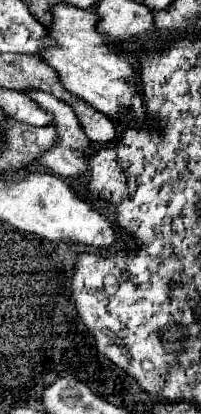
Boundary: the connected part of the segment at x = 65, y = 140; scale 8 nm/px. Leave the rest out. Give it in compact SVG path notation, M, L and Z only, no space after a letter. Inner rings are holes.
M26 90L26 96L30 96L30 100L40 104L42 108L46 108L46 112L54 114L54 124L52 126L58 132L58 144L54 148L50 148L48 152L42 152L42 158L38 158L38 162L44 164L54 174L62 174L62 176L80 176L80 174L86 174L86 170L88 170L88 166L86 166L86 152L88 152L88 146L90 146L90 140L82 132L82 128L78 126L78 118L72 112L72 108L68 104L64 104L62 100L56 100L54 96L46 94L46 92Z

